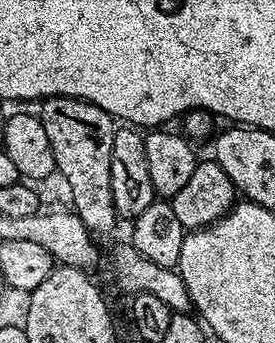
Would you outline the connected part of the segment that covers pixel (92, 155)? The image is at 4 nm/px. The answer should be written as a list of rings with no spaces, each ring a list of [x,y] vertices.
[[[60,95],[42,100],[40,107],[43,108],[38,108],[37,114],[45,125],[45,137],[49,137],[49,145],[53,149],[56,172],[60,176],[63,174],[63,179],[67,182],[74,214],[79,216],[92,236],[109,234],[117,222],[111,180],[116,120],[97,105]]]

